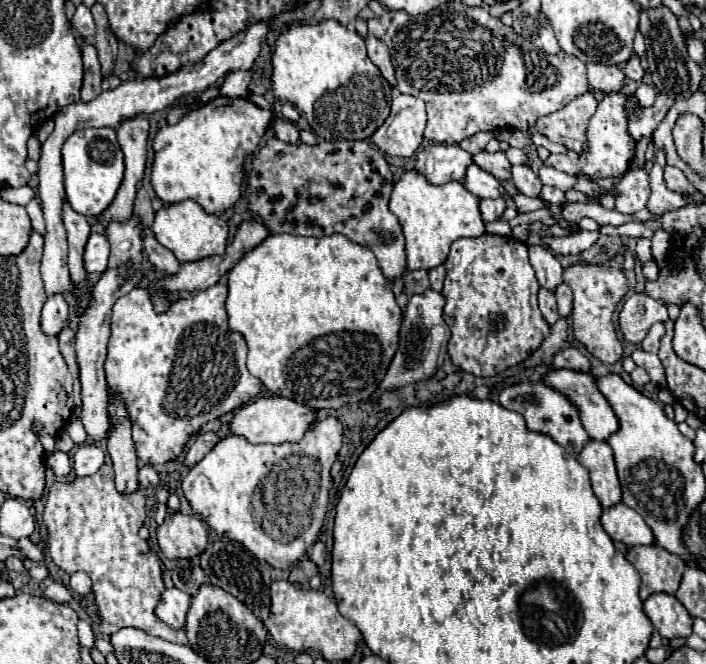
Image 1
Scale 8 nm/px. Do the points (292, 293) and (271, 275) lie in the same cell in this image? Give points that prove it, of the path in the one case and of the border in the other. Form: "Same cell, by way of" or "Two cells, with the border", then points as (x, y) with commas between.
Same cell, by way of (290, 286)

